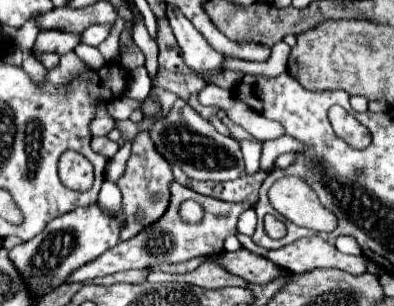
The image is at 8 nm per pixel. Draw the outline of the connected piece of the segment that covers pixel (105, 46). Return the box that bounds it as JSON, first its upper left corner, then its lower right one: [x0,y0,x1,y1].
[98,20,125,62]

